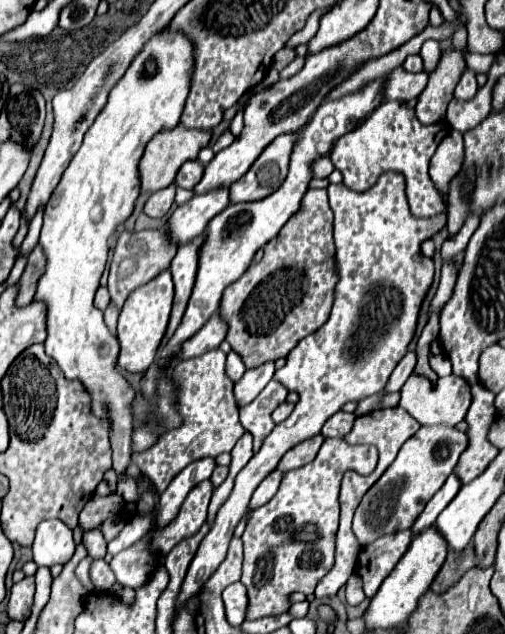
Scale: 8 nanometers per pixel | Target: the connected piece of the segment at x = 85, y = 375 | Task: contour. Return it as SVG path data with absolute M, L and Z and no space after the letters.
M159 33L143 47L143 51L129 65L125 77L111 89L107 105L97 115L91 129L85 133L81 149L75 153L75 157L71 159L67 167L67 179L59 181L59 195L53 195L53 199L49 199L47 221L43 221L41 239L39 239L39 245L43 247L43 253L47 257L47 265L45 265L45 273L37 281L37 291L33 301L41 301L47 305L45 351L49 357L57 361L57 365L63 369L67 379L83 381L83 385L93 397L93 413L97 417L111 419L111 425L113 425L113 431L111 431L112 468L117 473L125 473L125 467L129 465L129 457L131 457L131 433L133 433L131 401L135 397L135 391L115 367L117 355L119 355L119 343L107 329L103 311L93 305L93 297L95 297L95 291L99 289L99 279L107 265L109 241L117 233L117 227L125 223L125 219L133 213L135 199L139 195L137 165L145 151L145 145L159 131L177 127L187 93L189 93L191 69L193 69L193 47L179 33L175 35Z

